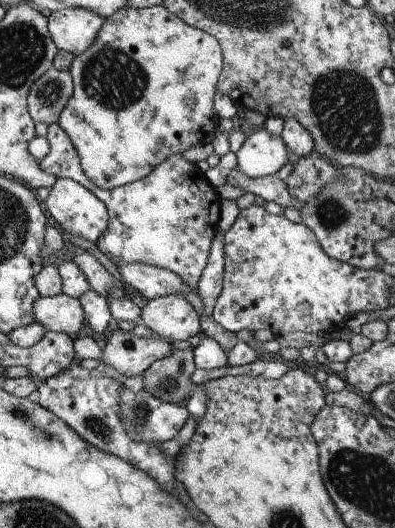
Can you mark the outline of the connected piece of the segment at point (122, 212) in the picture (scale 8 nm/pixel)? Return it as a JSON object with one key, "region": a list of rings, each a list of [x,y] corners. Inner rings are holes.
{"region":[[[53,123],[46,129],[47,143],[49,152],[37,163],[41,171],[50,173],[57,178],[69,178],[86,187],[99,201],[103,202],[107,210],[107,229],[101,233],[99,239],[95,242],[97,249],[103,253],[111,262],[123,263],[142,263],[169,269],[173,271],[187,287],[195,289],[201,277],[201,272],[207,265],[207,255],[209,253],[211,239],[217,229],[219,221],[219,202],[220,197],[215,193],[214,187],[211,186],[203,176],[203,172],[195,164],[185,161],[180,153],[166,157],[161,163],[158,163],[149,175],[110,190],[104,190],[91,181],[88,181],[79,165],[79,157],[67,137],[67,133]]]}

